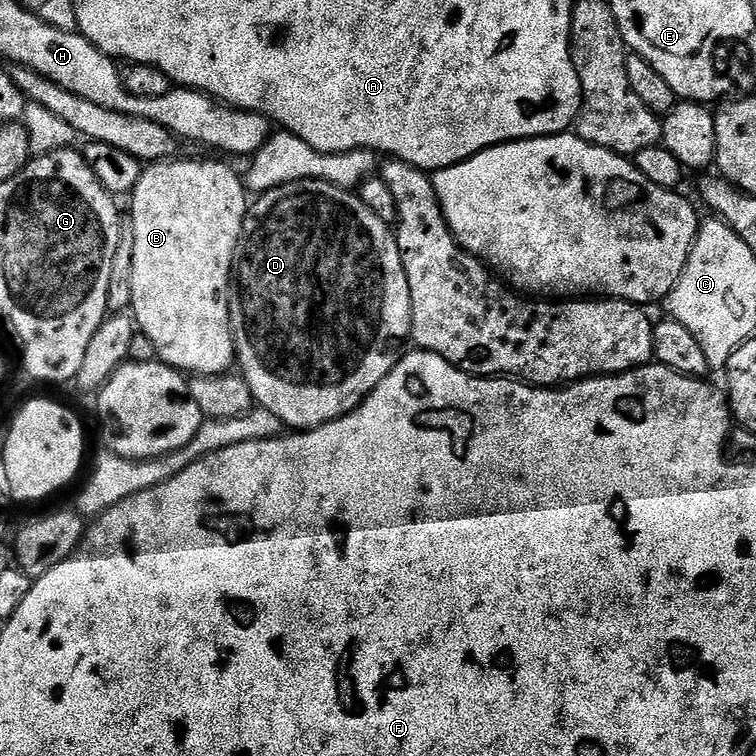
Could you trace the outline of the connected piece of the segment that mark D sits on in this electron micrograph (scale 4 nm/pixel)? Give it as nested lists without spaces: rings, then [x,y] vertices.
[[[295,180],[292,184],[284,184],[280,188],[271,188],[268,192],[259,193],[259,195],[251,201],[248,213],[244,219],[244,225],[242,226],[240,244],[236,247],[236,258],[232,265],[232,282],[228,293],[228,309],[230,310],[230,322],[232,323],[232,337],[236,343],[236,359],[238,361],[239,375],[243,376],[246,383],[250,386],[253,401],[255,401],[259,407],[270,410],[270,414],[277,416],[285,426],[292,430],[321,428],[322,425],[329,424],[332,420],[342,418],[348,412],[354,411],[355,408],[380,385],[382,378],[386,378],[386,374],[390,374],[390,370],[402,355],[402,349],[400,349],[400,347],[402,347],[404,343],[407,345],[412,335],[410,282],[406,282],[406,270],[402,266],[402,254],[398,250],[395,231],[393,231],[389,224],[382,222],[382,218],[378,218],[378,214],[374,214],[374,210],[370,210],[370,206],[363,204],[355,191],[347,188],[339,188],[330,182],[322,182],[321,180]]]

